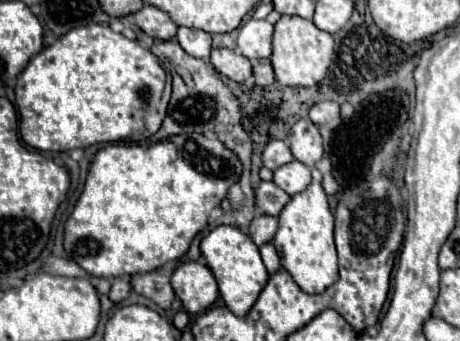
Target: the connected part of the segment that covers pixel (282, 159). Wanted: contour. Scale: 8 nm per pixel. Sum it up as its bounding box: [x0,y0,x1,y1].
[262,141,294,169]

